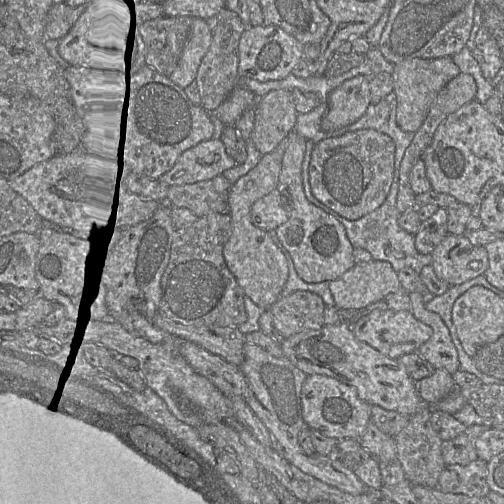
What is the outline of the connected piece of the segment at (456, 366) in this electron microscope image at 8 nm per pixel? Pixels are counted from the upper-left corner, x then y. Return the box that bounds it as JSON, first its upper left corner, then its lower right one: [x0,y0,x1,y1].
[410,292,460,375]

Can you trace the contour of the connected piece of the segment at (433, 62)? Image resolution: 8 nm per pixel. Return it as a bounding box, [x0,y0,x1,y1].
[392,57,461,132]

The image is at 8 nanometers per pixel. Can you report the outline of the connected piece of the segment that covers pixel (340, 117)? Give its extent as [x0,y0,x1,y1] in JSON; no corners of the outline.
[321,75,371,132]

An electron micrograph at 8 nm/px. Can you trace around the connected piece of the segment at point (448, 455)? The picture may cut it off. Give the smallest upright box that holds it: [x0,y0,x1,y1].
[442,425,487,465]

